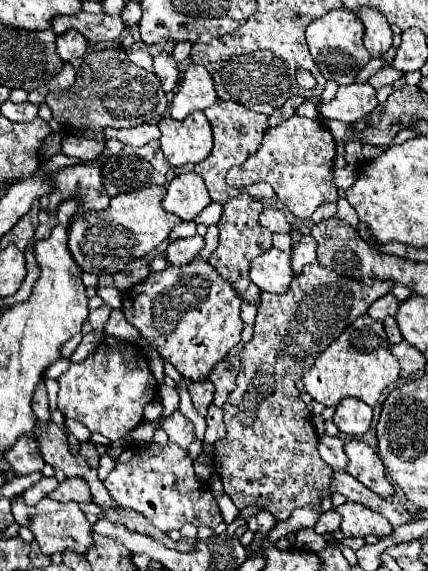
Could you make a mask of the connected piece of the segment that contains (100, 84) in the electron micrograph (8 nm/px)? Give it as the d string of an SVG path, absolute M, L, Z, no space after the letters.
M122 48L92 50L82 58L76 82L68 90L54 90L46 96L54 120L64 132L106 144L104 128L132 128L138 124L158 124L168 108L160 78L128 60Z

